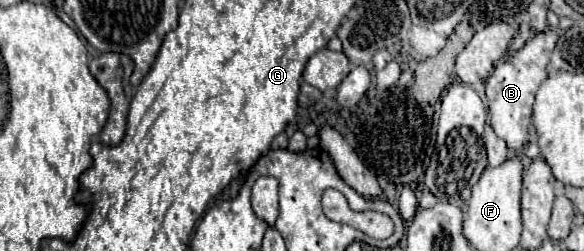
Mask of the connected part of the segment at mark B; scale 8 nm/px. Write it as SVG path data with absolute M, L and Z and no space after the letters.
M556 31L536 33L520 51L498 61L494 73L486 81L486 97L490 107L490 125L494 133L508 143L510 151L520 151L530 139L530 117L534 95L540 83L546 79L546 65L550 61L550 53L558 41Z

